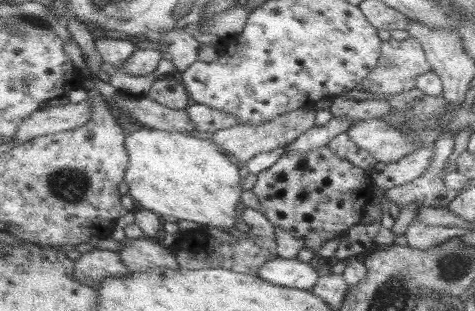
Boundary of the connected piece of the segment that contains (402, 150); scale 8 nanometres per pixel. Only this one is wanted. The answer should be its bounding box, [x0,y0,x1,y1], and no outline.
[346,119,417,164]

